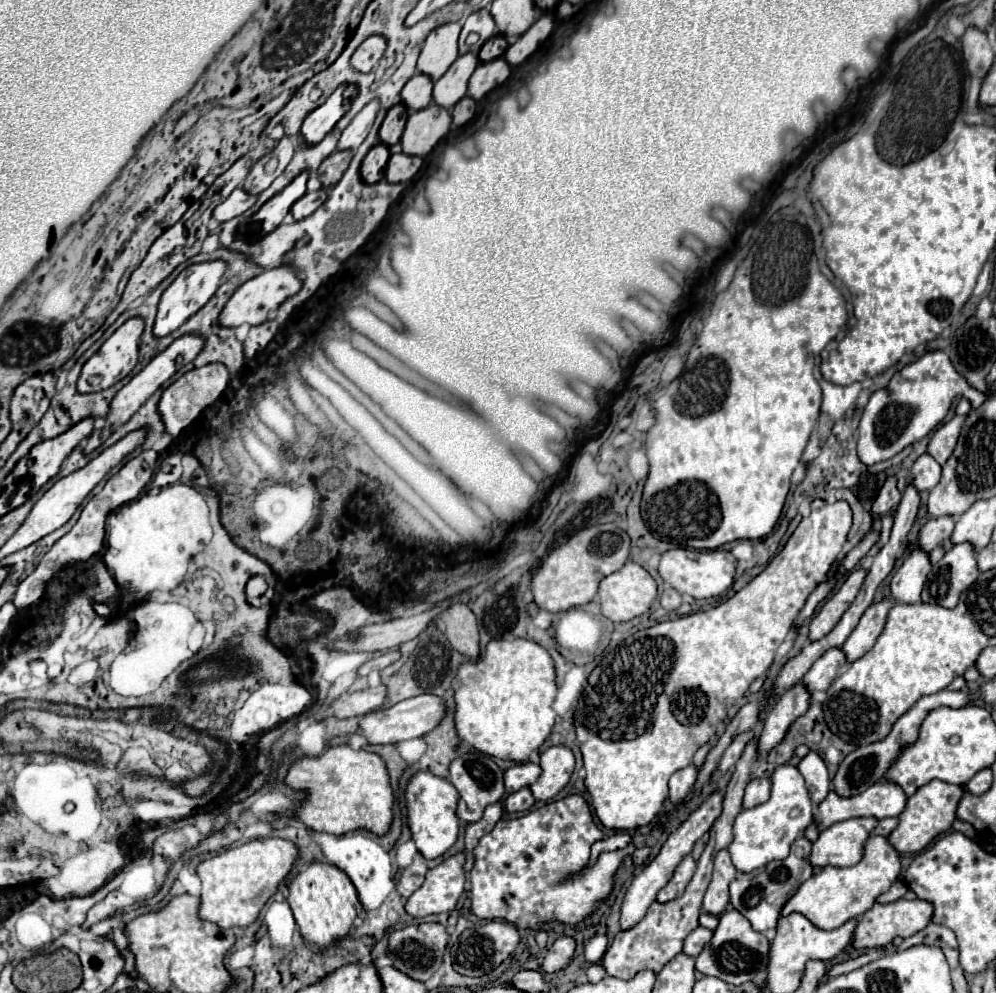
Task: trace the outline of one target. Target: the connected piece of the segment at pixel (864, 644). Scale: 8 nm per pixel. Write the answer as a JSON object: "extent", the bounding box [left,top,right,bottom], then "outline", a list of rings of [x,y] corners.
{"extent":[841,600,893,662],"outline":[[[881,600],[881,602],[877,602],[865,610],[863,618],[859,620],[859,624],[855,626],[855,630],[851,632],[851,636],[847,638],[847,642],[841,648],[847,662],[855,662],[867,650],[871,650],[871,646],[875,644],[875,638],[883,632],[891,604],[893,604],[891,600]]]}

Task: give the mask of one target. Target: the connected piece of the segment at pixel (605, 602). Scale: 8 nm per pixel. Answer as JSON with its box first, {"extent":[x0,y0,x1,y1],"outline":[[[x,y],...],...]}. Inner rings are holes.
{"extent":[599,562,657,624],"outline":[[[627,562],[615,574],[603,578],[599,586],[599,604],[605,618],[615,624],[629,622],[645,614],[657,596],[657,584],[651,574],[635,562]]]}

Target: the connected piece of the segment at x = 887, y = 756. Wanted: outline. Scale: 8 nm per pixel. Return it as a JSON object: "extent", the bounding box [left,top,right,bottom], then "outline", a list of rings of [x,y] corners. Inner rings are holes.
{"extent":[833,690,973,798],"outline":[[[941,690],[937,694],[929,694],[929,696],[921,696],[919,702],[907,710],[893,726],[893,730],[889,732],[889,736],[881,742],[875,742],[875,744],[869,744],[869,746],[861,746],[857,750],[853,750],[851,754],[845,756],[845,760],[839,764],[839,770],[833,778],[833,790],[841,796],[841,798],[851,798],[851,796],[857,796],[861,792],[865,792],[869,786],[873,786],[875,782],[883,780],[889,766],[897,760],[899,752],[913,744],[917,740],[917,734],[919,734],[919,726],[923,722],[923,718],[935,710],[935,708],[941,708],[941,706],[949,706],[949,708],[963,708],[967,706],[969,702],[973,702],[973,696],[969,692],[963,692],[963,690]]]}

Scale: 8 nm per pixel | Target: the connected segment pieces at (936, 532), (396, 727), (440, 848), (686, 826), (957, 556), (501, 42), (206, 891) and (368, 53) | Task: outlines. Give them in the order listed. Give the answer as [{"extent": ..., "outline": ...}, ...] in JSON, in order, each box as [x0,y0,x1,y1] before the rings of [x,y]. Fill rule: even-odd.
[{"extent":[917,516,955,554],"outline":[[[951,516],[931,518],[921,530],[917,538],[917,548],[921,548],[925,554],[929,554],[933,548],[937,548],[941,542],[945,542],[951,536],[951,530],[955,528],[955,520]]]},{"extent":[361,694,445,744],"outline":[[[419,694],[409,700],[401,700],[385,710],[375,710],[369,712],[361,718],[361,734],[367,736],[371,744],[397,744],[409,738],[419,738],[431,732],[445,716],[445,704],[439,696],[435,694]]]},{"extent":[407,772,459,860],"outline":[[[417,772],[407,786],[409,828],[419,852],[427,860],[443,856],[443,852],[447,852],[455,844],[455,836],[459,832],[459,818],[455,816],[457,798],[459,792],[447,778],[437,778],[431,772]]]},{"extent":[619,794,723,930],"outline":[[[711,794],[695,812],[691,812],[691,816],[689,816],[673,834],[669,834],[667,842],[663,844],[663,848],[661,848],[661,852],[655,856],[655,860],[653,860],[649,866],[645,866],[641,874],[637,874],[637,876],[633,878],[633,882],[631,882],[627,894],[625,894],[625,900],[623,900],[623,904],[621,904],[621,918],[619,918],[619,928],[621,928],[621,930],[631,930],[631,928],[647,914],[649,906],[655,902],[657,892],[671,880],[677,864],[679,864],[687,854],[691,854],[693,844],[695,844],[695,842],[713,826],[713,822],[719,818],[719,814],[721,814],[721,802],[723,802],[723,796],[721,796],[721,794]]]},{"extent":[921,544,979,608],"outline":[[[957,544],[931,568],[921,602],[955,608],[961,592],[967,590],[977,576],[979,570],[971,544]]]},{"extent":[477,36,507,62],"outline":[[[493,36],[491,40],[487,40],[483,44],[477,58],[479,58],[479,62],[491,62],[495,58],[501,58],[505,54],[505,50],[507,50],[507,40],[503,36]]]},{"extent":[197,838,299,928],"outline":[[[265,838],[245,842],[203,860],[197,866],[197,876],[201,878],[201,918],[215,922],[221,928],[253,924],[265,902],[291,872],[297,856],[299,848],[291,840]]]},{"extent":[351,36,387,74],"outline":[[[371,36],[367,38],[357,50],[355,54],[351,56],[351,66],[363,74],[371,72],[377,64],[379,64],[379,58],[383,56],[383,50],[387,48],[387,42],[383,42],[383,38],[379,36]]]}]

